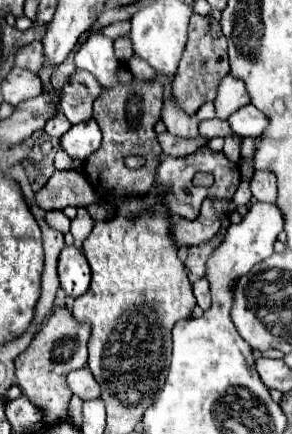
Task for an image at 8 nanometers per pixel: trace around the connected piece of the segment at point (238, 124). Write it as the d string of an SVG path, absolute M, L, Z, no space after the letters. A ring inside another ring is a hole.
M244 105L236 113L228 117L228 123L236 135L242 137L262 137L262 133L268 129L268 117L256 109L254 105Z

